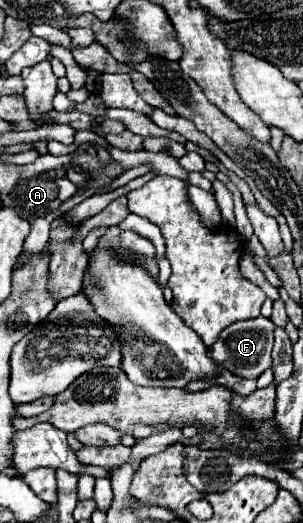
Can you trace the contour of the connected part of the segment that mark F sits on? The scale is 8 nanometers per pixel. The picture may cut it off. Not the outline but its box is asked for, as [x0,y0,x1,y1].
[211,317,275,379]

